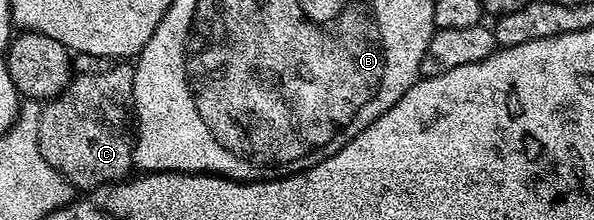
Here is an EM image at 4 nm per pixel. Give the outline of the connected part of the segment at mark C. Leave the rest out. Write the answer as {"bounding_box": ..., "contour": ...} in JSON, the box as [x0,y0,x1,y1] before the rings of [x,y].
{"bounding_box":[38,62,134,193],"contour":[[[117,62],[106,73],[76,75],[61,95],[40,108],[38,145],[46,161],[84,193],[106,183],[121,182],[134,171],[134,70],[124,63]]]}

